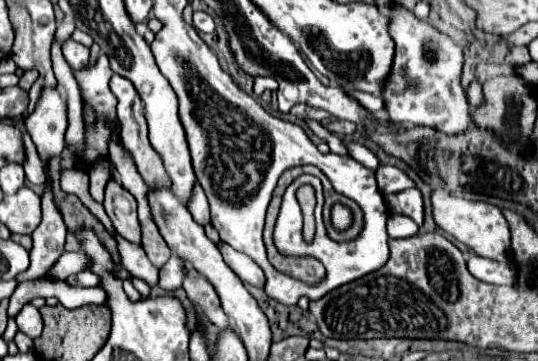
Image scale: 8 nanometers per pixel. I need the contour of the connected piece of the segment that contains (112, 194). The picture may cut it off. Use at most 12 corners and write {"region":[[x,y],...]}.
{"region":[[109,180],[103,202],[117,234],[141,244],[137,200]]}

